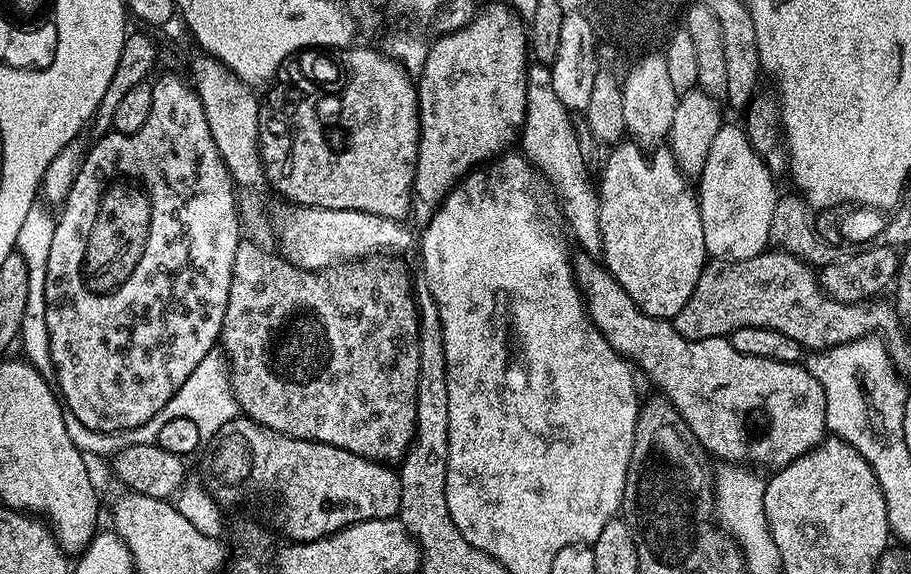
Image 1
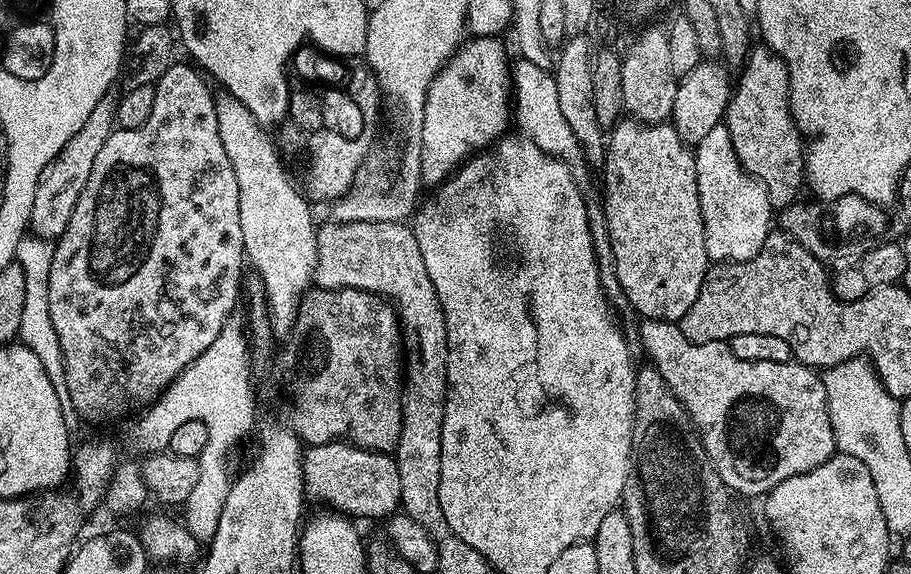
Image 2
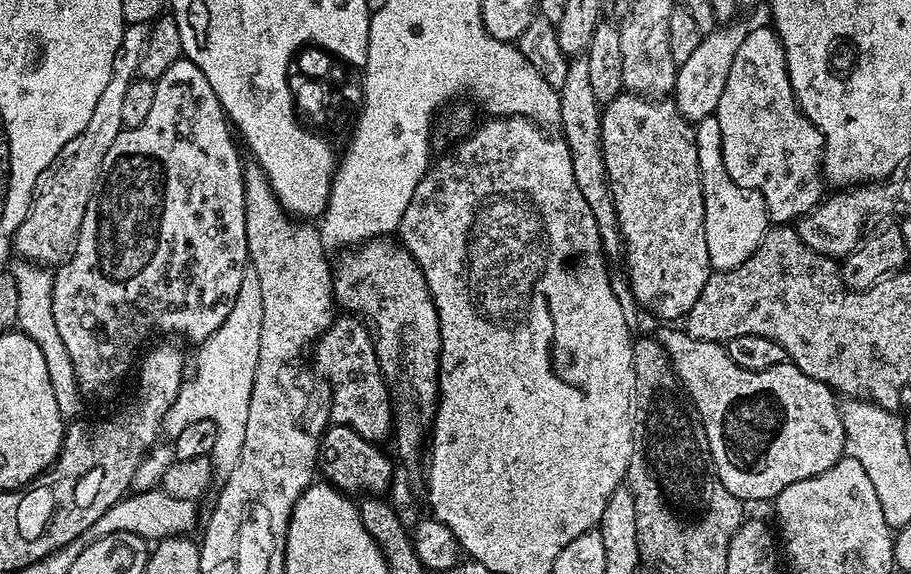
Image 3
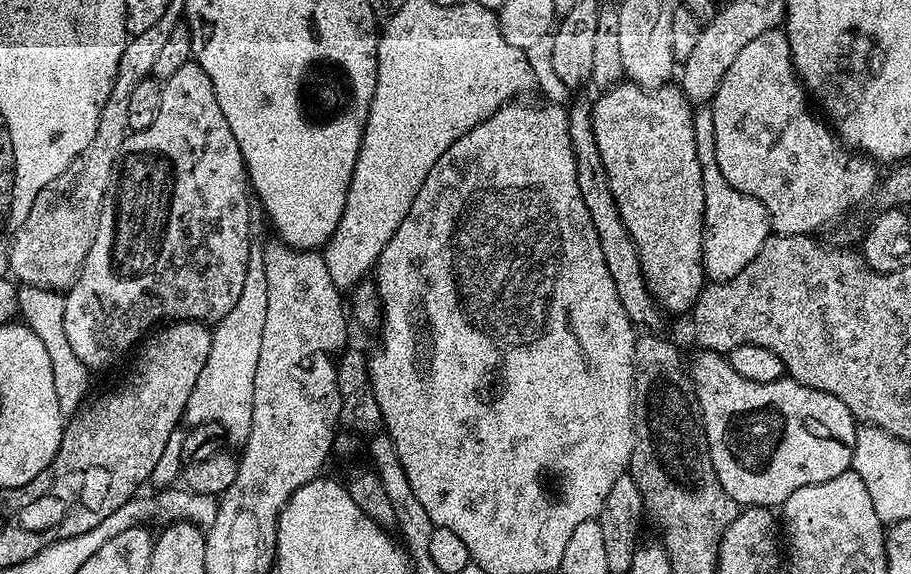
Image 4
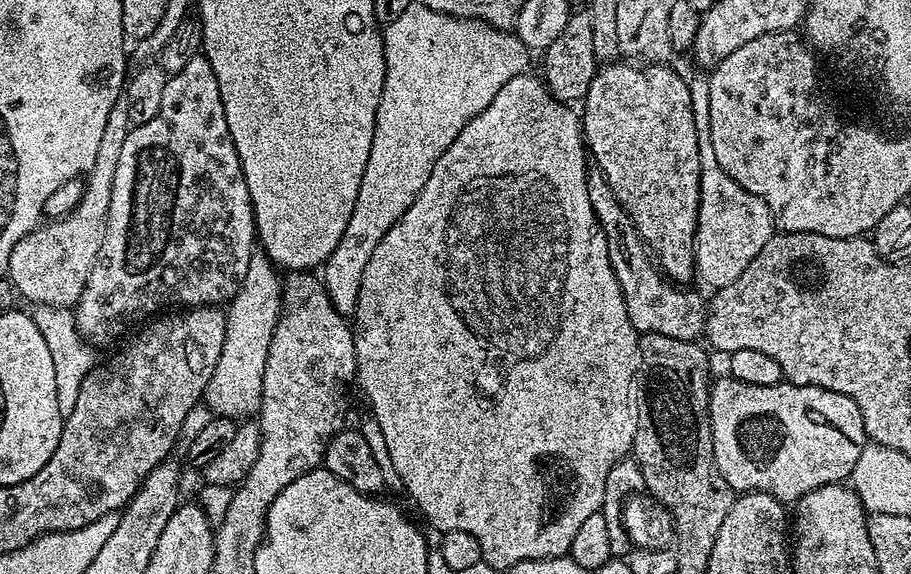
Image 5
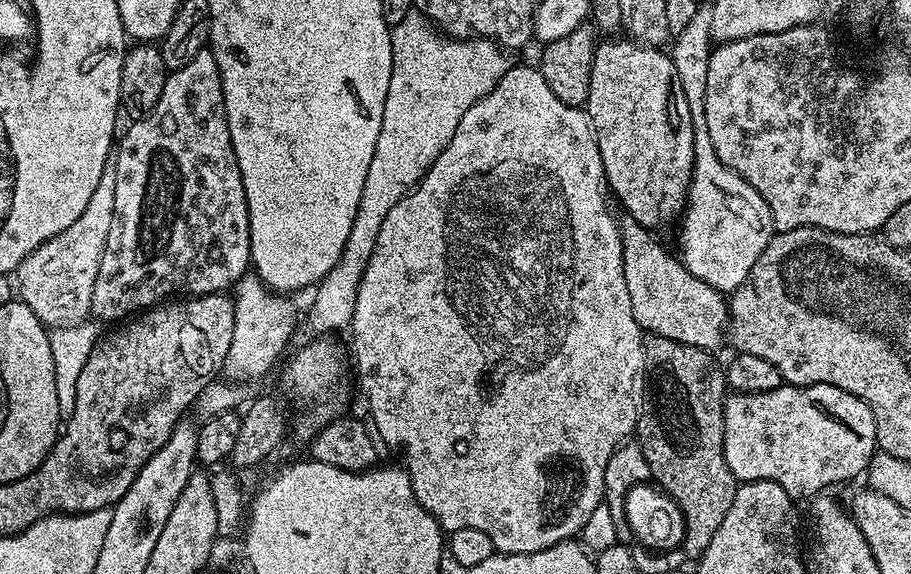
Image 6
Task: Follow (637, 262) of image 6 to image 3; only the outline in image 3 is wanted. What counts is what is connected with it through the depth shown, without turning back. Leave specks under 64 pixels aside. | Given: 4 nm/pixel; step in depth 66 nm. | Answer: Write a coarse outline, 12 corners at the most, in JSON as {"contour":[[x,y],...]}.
{"contour":[[587,55],[573,57],[559,129],[608,258],[622,252]]}

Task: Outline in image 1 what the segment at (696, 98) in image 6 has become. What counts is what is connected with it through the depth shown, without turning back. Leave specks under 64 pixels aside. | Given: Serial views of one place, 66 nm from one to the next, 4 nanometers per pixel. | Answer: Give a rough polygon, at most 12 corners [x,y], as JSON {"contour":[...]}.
{"contour":[[721,123],[698,183],[712,260],[769,247],[774,173]]}

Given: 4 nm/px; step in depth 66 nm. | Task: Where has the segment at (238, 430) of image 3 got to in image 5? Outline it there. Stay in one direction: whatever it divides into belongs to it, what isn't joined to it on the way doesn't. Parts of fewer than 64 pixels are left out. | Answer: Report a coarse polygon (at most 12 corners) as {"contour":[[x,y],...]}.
{"contour":[[253,249],[227,305],[219,363],[203,394],[213,413],[259,411],[282,282]]}

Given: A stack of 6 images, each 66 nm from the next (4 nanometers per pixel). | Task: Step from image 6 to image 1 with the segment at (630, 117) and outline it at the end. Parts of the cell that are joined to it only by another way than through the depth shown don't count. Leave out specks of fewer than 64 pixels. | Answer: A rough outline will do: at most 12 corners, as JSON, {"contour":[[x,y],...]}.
{"contour":[[621,142],[598,176],[602,263],[671,321],[709,259],[667,146]]}

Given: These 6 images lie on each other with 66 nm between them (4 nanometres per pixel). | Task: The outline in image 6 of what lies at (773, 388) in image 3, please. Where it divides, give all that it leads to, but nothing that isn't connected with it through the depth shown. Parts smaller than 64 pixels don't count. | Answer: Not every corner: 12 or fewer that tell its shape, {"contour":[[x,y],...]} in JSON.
{"contour":[[838,386],[724,398],[738,482],[793,501],[863,473],[874,414]]}

